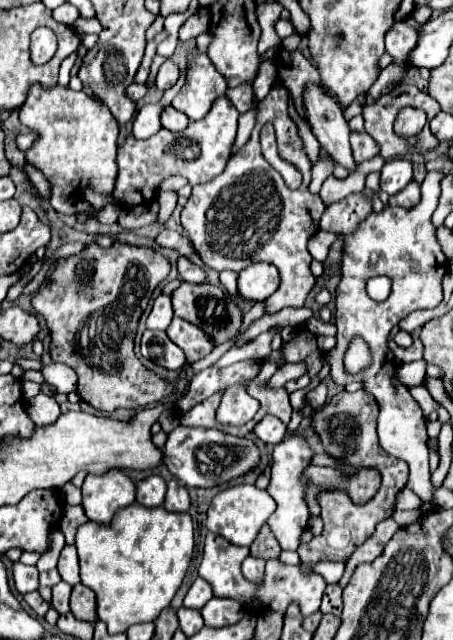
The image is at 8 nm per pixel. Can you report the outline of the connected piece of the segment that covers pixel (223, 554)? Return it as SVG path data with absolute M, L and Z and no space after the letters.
M209 533L205 537L199 575L213 587L215 597L229 597L249 605L249 599L257 593L257 587L247 583L241 575L241 563L247 555L249 547L235 547L221 535Z

